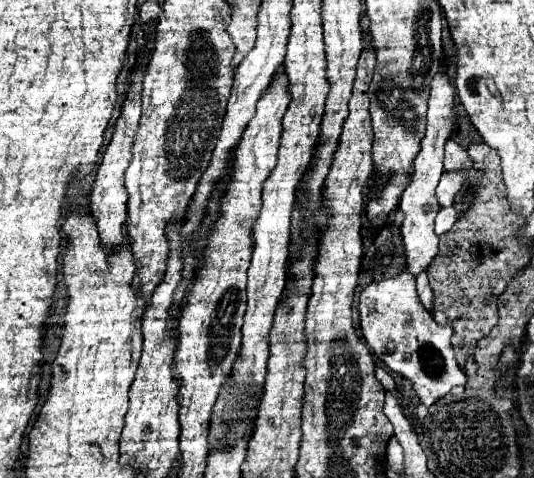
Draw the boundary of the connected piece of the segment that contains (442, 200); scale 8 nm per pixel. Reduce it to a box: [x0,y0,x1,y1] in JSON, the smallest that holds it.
[436,173,464,207]

